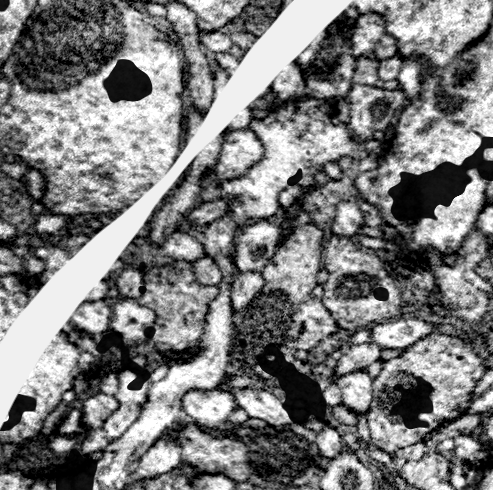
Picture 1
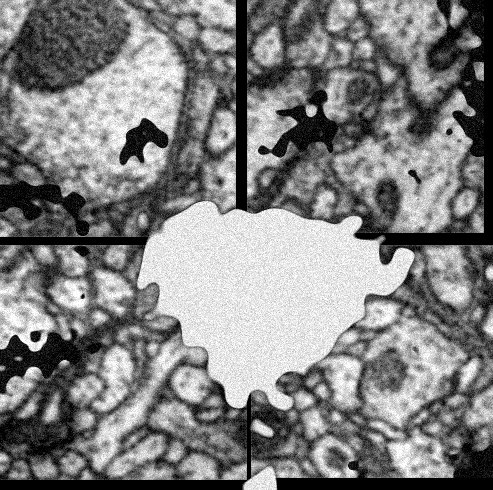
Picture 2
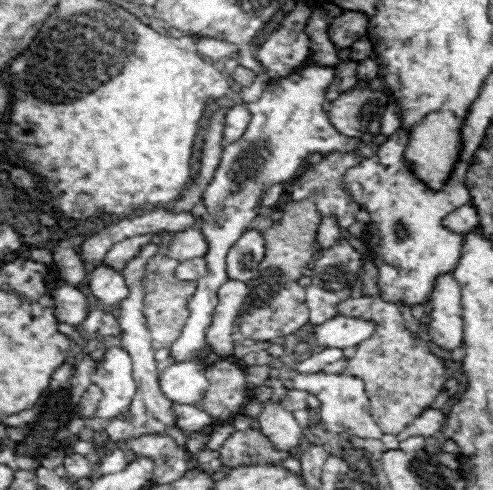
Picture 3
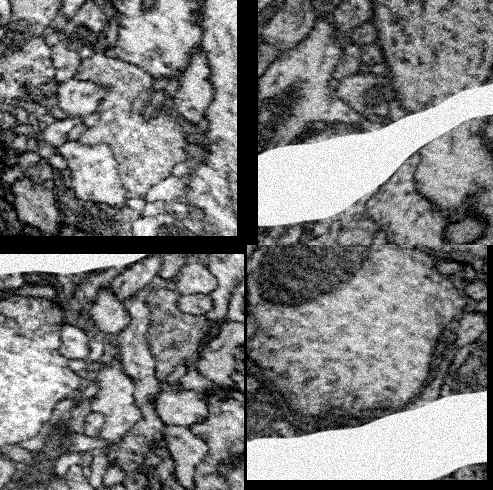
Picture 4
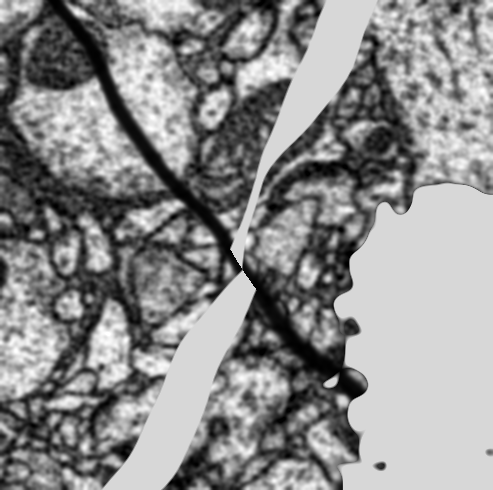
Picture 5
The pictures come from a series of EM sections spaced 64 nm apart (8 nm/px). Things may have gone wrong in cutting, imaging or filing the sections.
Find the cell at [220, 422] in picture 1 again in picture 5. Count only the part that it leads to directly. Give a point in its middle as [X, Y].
[157, 362]

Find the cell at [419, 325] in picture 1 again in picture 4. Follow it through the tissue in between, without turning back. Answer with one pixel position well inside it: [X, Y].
[75, 98]

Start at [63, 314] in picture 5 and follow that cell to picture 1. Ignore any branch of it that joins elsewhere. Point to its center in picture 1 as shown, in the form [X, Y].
[93, 319]

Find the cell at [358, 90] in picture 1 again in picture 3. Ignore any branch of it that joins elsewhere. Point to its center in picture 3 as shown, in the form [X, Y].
[360, 112]

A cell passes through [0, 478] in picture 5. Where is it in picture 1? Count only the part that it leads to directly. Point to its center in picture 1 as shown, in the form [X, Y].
[11, 486]

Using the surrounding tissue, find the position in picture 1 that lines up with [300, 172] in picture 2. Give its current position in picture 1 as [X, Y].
[322, 194]

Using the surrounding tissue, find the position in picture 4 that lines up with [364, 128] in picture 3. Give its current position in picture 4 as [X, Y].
[369, 105]

